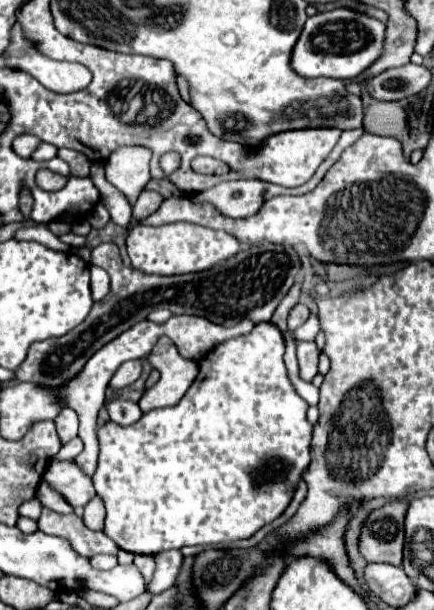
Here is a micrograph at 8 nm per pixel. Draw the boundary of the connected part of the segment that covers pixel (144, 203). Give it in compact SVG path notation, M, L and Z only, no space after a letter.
M142 191L133 206L132 221L128 225L128 231L138 225L142 219L146 219L152 211L156 211L162 205L162 201L164 201L164 197L160 197L160 193L156 193L156 191Z

